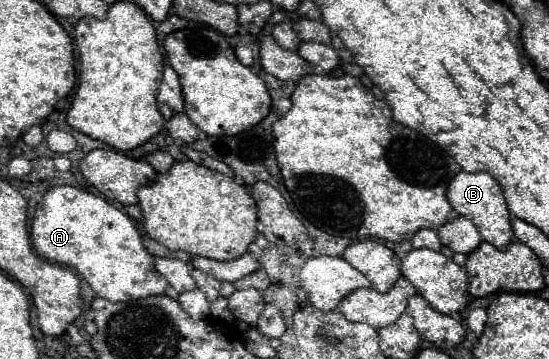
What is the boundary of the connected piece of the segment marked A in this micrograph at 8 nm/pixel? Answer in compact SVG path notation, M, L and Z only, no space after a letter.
M72 185L52 187L36 207L30 239L40 257L76 269L108 301L130 301L162 295L168 281L154 269L154 257L144 249L134 221L106 199Z

